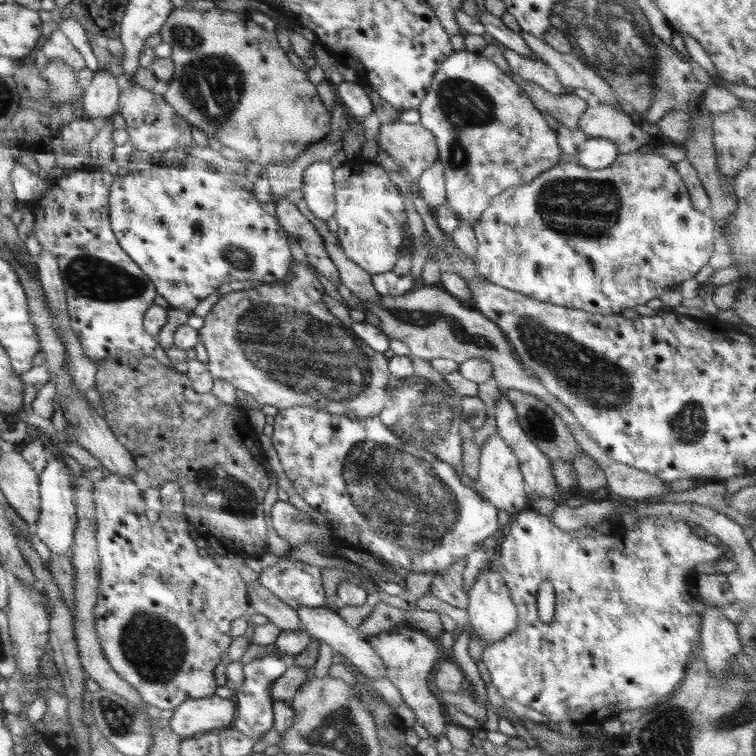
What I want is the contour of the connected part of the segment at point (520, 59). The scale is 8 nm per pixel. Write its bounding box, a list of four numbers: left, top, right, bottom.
[499,45,566,94]

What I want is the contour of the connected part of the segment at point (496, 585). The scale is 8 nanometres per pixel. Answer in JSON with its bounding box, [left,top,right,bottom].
[466,569,519,646]

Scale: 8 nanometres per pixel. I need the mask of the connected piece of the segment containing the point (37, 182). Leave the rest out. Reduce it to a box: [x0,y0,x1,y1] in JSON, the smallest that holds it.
[10,163,49,202]

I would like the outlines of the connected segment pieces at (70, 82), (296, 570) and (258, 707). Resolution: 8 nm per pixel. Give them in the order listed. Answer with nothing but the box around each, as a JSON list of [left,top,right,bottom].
[[43,59,85,105],[258,557,326,608],[232,653,288,741]]

